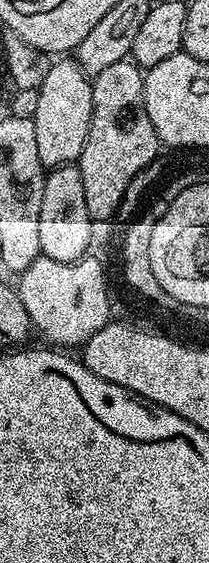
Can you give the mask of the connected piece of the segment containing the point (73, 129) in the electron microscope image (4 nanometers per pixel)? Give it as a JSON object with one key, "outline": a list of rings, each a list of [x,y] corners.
{"outline":[[[60,57],[53,62],[46,73],[46,81],[42,81],[38,90],[38,109],[32,114],[34,137],[38,137],[38,157],[45,169],[75,164],[90,133],[94,109],[92,79],[84,74],[75,58]]]}

